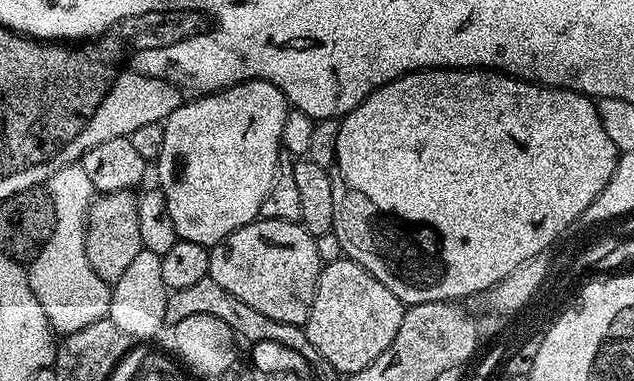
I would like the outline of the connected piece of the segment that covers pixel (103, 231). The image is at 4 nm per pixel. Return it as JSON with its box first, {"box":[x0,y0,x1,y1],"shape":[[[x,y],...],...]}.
{"box":[85,193,142,284],"shape":[[[102,193],[92,204],[91,212],[87,215],[85,252],[89,254],[89,266],[93,266],[93,274],[104,284],[115,284],[142,248],[141,225],[137,222],[136,193]]]}

